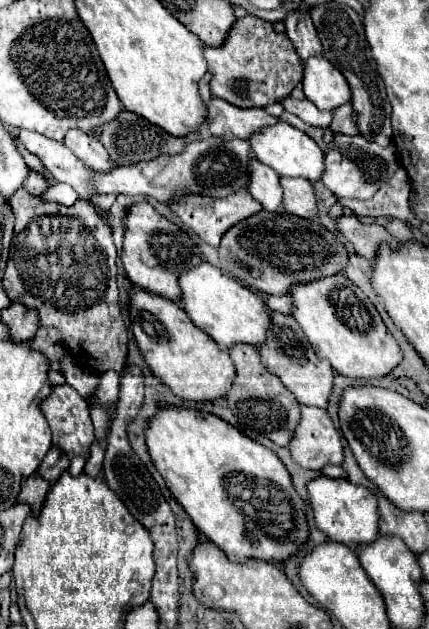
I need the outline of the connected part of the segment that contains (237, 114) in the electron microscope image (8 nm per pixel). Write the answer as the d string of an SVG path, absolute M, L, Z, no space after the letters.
M213 98L209 102L209 118L203 130L223 140L249 140L249 136L253 136L261 128L273 126L277 122L279 118L267 114L263 108L235 108L221 98Z

